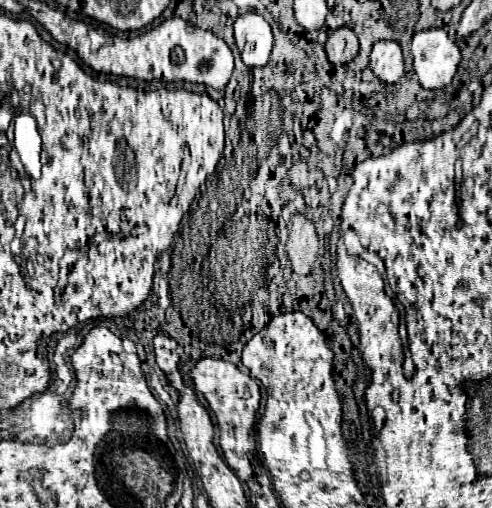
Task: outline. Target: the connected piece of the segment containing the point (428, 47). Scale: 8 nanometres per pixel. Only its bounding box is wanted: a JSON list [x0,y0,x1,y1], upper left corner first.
[412,29,460,89]

